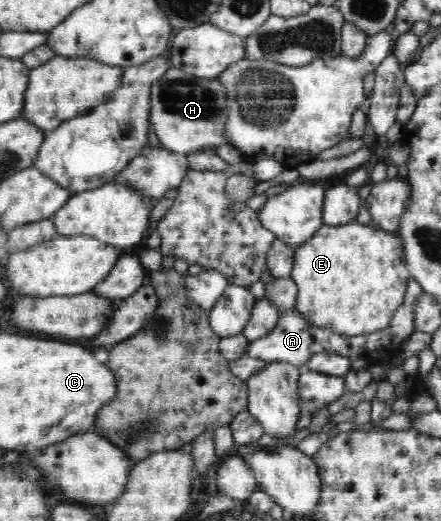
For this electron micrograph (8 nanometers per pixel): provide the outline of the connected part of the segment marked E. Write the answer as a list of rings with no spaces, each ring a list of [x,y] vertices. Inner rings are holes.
[[[353,223],[338,227],[323,226],[317,235],[295,251],[292,279],[299,287],[295,310],[313,324],[356,336],[387,328],[395,311],[403,304],[413,280],[406,263],[406,249],[398,233],[381,229],[377,224]]]

